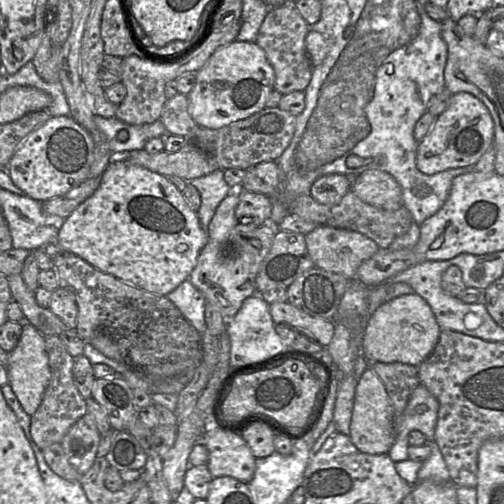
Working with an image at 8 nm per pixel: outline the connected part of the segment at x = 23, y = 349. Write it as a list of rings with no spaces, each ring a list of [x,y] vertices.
[[[26,320],[17,346],[8,355],[6,366],[8,384],[11,386],[23,410],[32,416],[40,406],[51,379],[48,354],[44,336]]]

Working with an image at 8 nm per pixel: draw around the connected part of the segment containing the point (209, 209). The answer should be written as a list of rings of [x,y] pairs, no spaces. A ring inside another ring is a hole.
[[[216,169],[205,176],[186,181],[187,184],[195,187],[200,194],[201,203],[197,216],[205,231],[221,201],[233,191],[224,181],[223,174],[224,170]]]

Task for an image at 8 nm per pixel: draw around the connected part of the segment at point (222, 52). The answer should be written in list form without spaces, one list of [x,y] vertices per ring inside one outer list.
[[[235,39],[217,49],[196,72],[196,83],[187,95],[189,113],[198,126],[219,129],[262,110],[274,82],[274,69],[265,51],[256,42]]]

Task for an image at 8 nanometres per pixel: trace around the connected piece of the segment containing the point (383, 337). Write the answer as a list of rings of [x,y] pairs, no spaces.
[[[414,293],[402,295],[371,314],[361,336],[361,354],[368,363],[399,362],[418,367],[433,351],[440,333],[441,329],[427,302]]]

